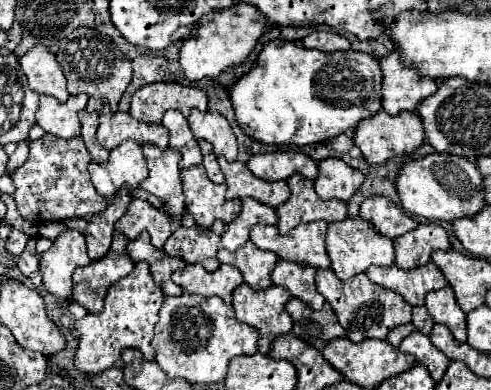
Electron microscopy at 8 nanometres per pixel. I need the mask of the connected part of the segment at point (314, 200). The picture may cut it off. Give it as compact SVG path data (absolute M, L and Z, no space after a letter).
M299 174L287 178L291 188L291 198L275 208L277 212L277 228L281 234L287 234L297 224L325 220L337 222L347 218L347 208L343 200L323 200L313 190L313 180L303 178Z

